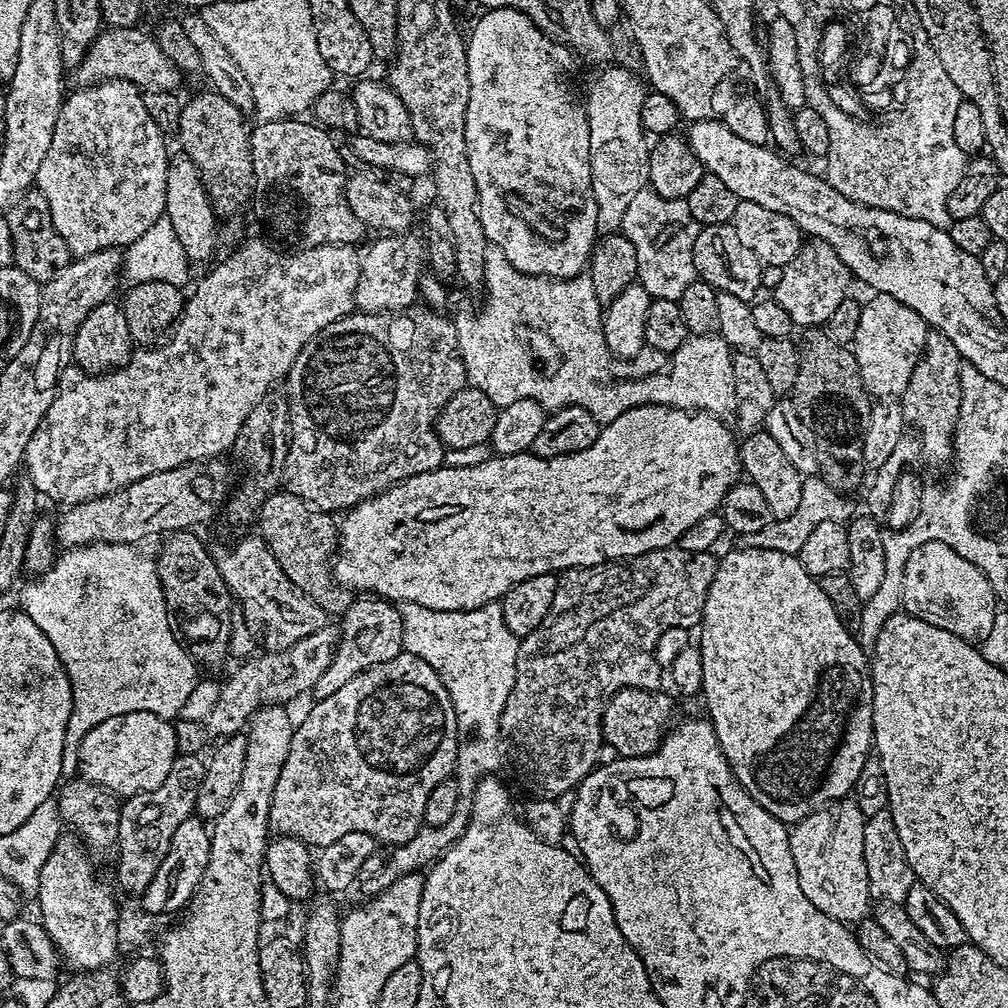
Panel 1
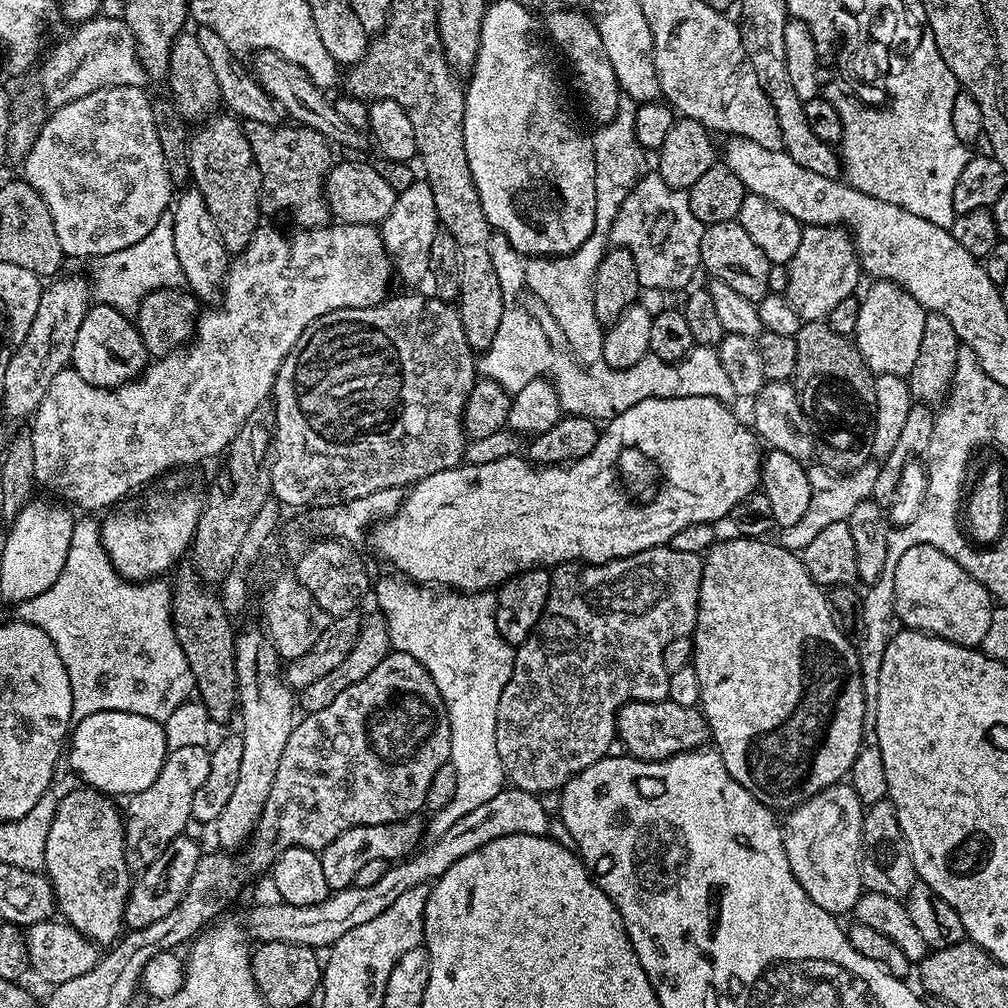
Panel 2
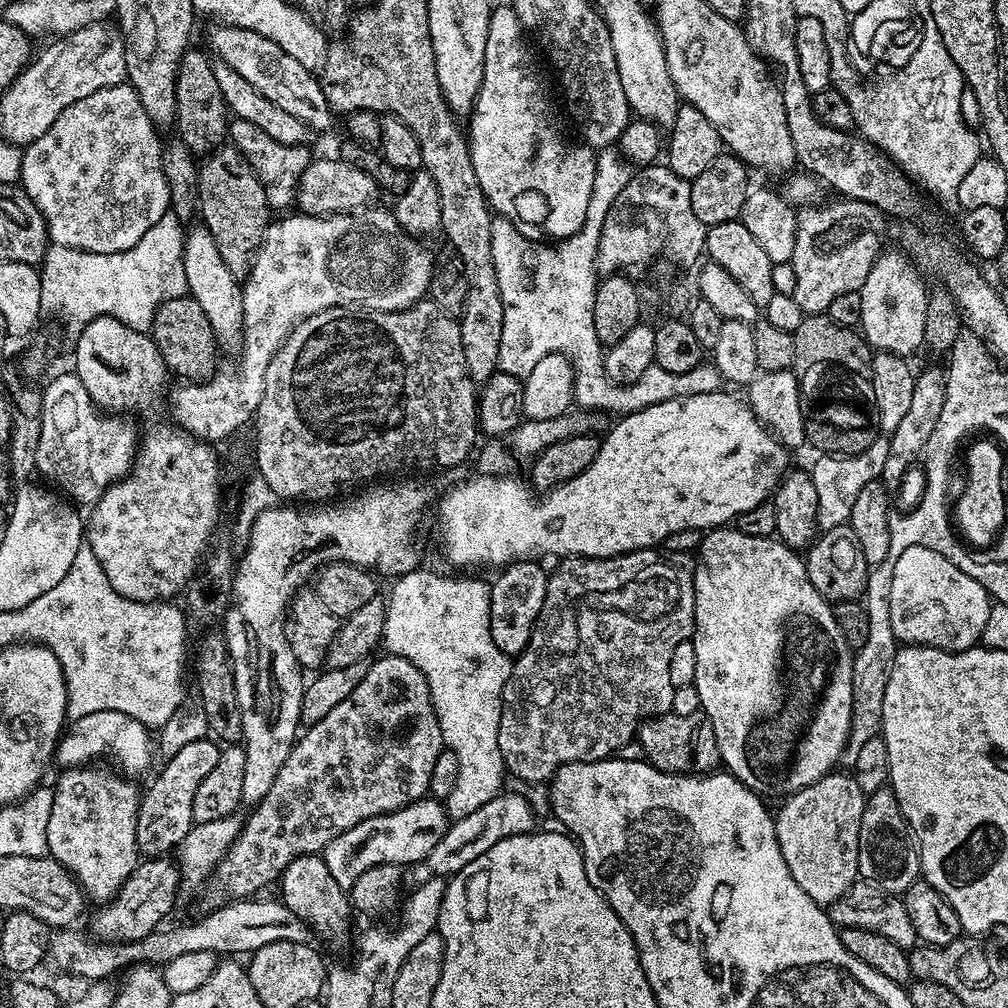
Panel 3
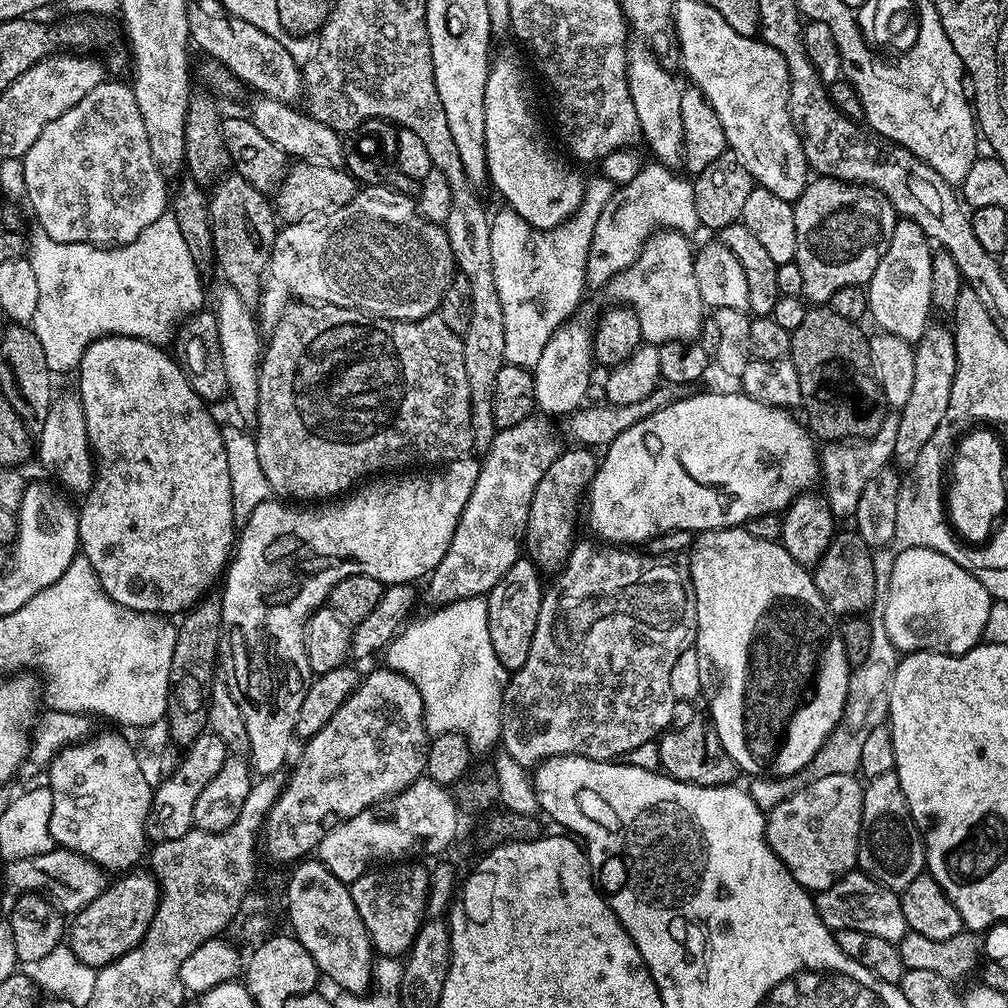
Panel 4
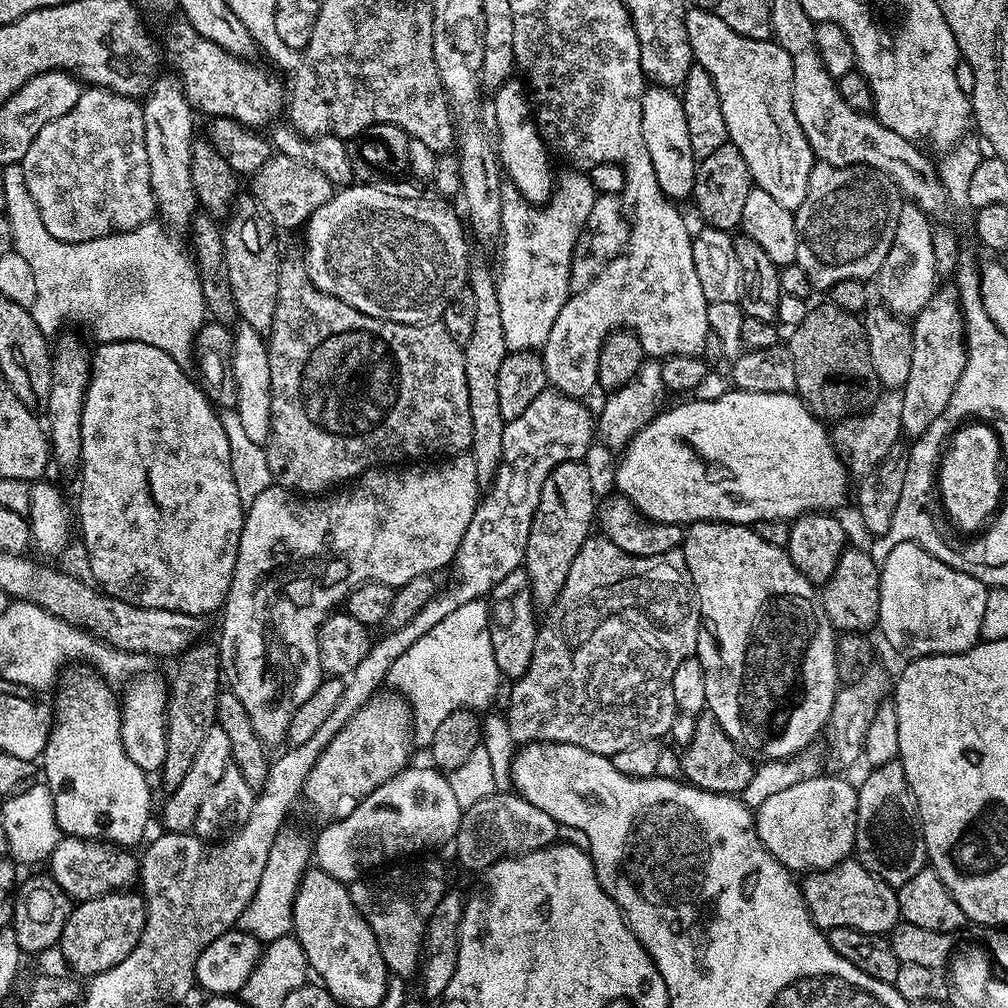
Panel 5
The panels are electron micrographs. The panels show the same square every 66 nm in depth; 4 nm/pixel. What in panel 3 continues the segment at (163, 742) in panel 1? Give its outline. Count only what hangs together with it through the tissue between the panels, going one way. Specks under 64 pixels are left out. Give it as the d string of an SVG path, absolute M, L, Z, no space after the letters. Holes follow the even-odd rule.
M98 710L98 714L86 714L86 718L73 720L63 729L63 733L56 746L54 760L57 765L60 763L59 767L61 769L83 768L91 765L93 762L103 761L100 760L103 756L109 756L117 764L115 767L125 777L137 778L136 776L142 775L151 766L152 760L154 761L153 733L142 722L122 714L118 710Z

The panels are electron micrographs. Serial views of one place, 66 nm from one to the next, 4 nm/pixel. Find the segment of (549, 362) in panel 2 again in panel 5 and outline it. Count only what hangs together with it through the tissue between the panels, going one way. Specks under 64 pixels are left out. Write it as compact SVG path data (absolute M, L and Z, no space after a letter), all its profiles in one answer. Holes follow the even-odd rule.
M568 170L564 177L559 177L558 187L552 193L552 199L543 206L529 204L527 200L521 196L518 189L508 186L503 189L504 201L502 202L502 226L501 234L498 241L498 249L500 248L500 272L498 268L498 279L496 281L496 289L498 290L498 307L502 310L502 331L506 333L506 346L509 352L527 352L529 350L543 349L546 338L550 334L550 326L554 326L554 318L558 318L558 310L562 310L562 306L568 301L570 295L570 270L572 269L572 255L576 249L576 239L580 237L580 233L584 231L590 218L590 210L594 210L594 202L598 195L594 185L591 184L591 178L580 170Z

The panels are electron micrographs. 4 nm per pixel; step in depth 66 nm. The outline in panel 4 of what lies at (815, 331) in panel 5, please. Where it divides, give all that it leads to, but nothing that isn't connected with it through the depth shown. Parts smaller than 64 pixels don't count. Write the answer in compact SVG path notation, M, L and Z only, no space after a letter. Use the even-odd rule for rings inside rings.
M827 306L809 307L806 318L792 334L792 351L790 359L798 370L798 386L802 412L808 415L806 427L817 441L829 440L868 440L882 426L886 415L884 395L874 378L874 370L870 362L870 346L866 332L854 320L841 318Z

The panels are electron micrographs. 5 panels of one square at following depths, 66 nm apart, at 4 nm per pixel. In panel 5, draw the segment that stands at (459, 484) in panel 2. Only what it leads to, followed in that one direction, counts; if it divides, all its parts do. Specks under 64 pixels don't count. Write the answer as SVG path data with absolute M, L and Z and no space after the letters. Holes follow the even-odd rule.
M730 390L722 394L722 398L713 400L689 399L689 404L680 404L677 408L661 411L644 429L632 437L627 448L623 449L620 465L616 468L615 491L625 500L632 501L637 512L646 520L655 524L696 524L699 520L717 520L723 524L746 524L754 526L760 520L787 520L789 522L805 512L835 513L844 503L849 503L848 480L850 473L848 465L842 459L841 453L833 443L825 421L819 420L813 412L804 405L803 400L795 392L742 392Z

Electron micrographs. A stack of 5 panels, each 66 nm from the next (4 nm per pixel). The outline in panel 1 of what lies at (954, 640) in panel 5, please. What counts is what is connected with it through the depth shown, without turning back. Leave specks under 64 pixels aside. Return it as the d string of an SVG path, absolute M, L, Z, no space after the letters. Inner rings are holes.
M933 540L918 546L906 560L900 603L907 615L950 630L969 642L982 642L990 634L998 611L998 601L986 574L974 562L966 562L958 550L950 550L946 542Z

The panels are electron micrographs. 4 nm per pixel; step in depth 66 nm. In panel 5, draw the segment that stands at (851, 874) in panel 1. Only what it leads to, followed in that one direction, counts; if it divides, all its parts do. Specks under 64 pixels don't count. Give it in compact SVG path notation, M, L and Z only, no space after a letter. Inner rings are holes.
M817 774L808 780L794 782L787 790L766 798L754 812L754 827L758 838L782 862L782 866L793 874L824 872L853 855L856 847L856 823L858 822L857 785L840 776Z

